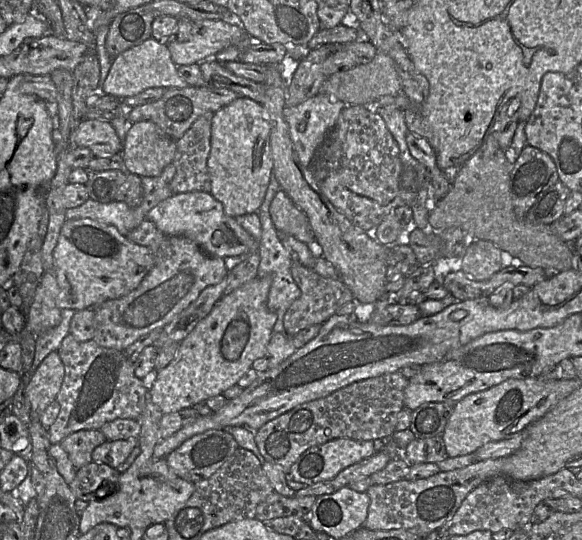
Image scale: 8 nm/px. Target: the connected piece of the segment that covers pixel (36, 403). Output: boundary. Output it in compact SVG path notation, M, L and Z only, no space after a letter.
M51 351L33 372L25 387L25 396L30 402L31 420L39 420L46 407L55 401L63 378L63 363L57 351Z

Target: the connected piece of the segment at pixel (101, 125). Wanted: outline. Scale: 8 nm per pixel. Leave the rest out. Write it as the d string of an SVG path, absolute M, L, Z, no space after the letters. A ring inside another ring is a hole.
M83 119L71 131L69 146L86 147L94 156L103 157L122 152L123 142L109 121Z

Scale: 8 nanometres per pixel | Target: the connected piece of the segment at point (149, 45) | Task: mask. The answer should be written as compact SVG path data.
M151 37L114 58L103 83L103 91L118 98L126 98L149 88L163 87L168 89L188 87L188 83L178 73L177 67L171 58L165 42Z

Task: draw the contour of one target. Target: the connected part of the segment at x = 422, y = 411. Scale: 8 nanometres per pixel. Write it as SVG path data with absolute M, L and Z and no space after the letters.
M447 402L424 403L412 411L409 429L416 438L442 437L453 407Z

